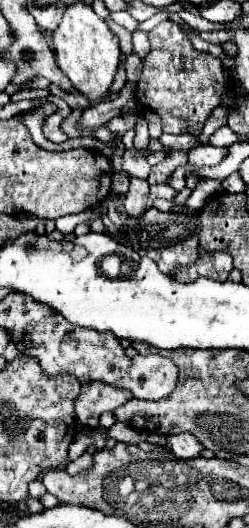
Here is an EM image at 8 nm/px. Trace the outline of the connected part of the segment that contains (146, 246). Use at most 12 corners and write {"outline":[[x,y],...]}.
{"outline":[[150,207],[126,239],[162,273],[198,259],[198,213]]}

